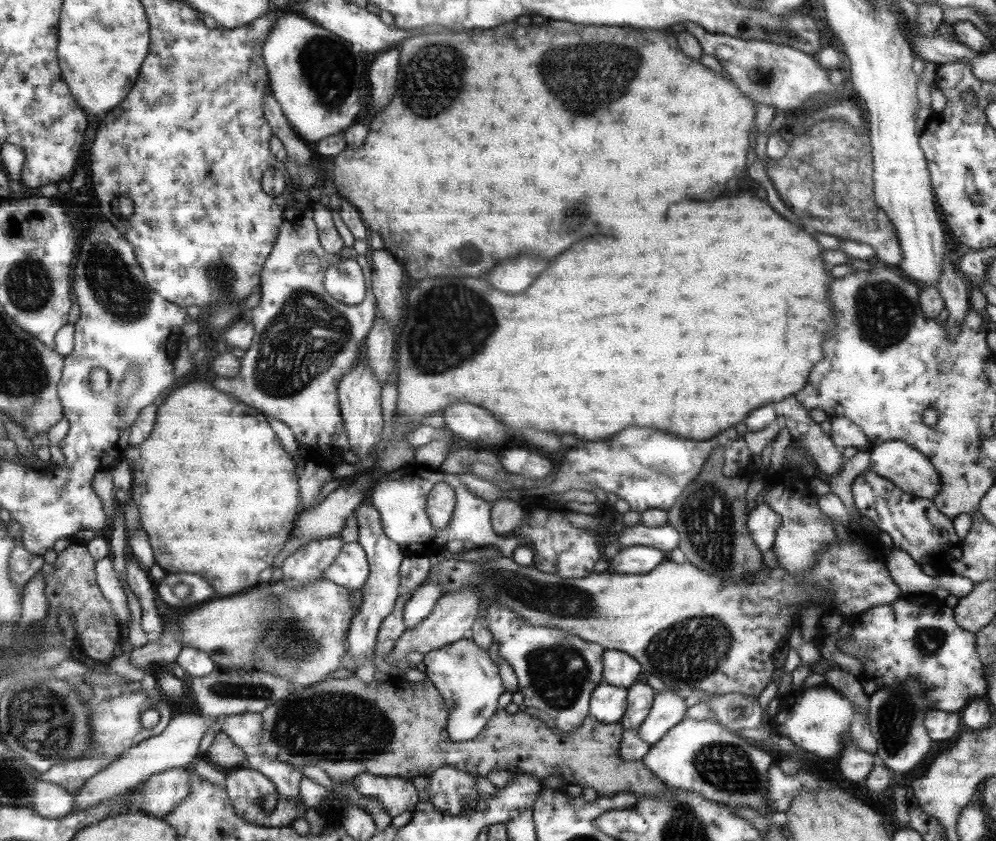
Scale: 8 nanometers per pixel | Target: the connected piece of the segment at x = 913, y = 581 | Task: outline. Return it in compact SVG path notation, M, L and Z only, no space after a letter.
M891 549L885 551L885 566L891 580L902 593L916 595L932 593L936 588L947 590L948 594L957 599L971 592L973 583L965 577L951 572L933 573L921 568L906 552Z

